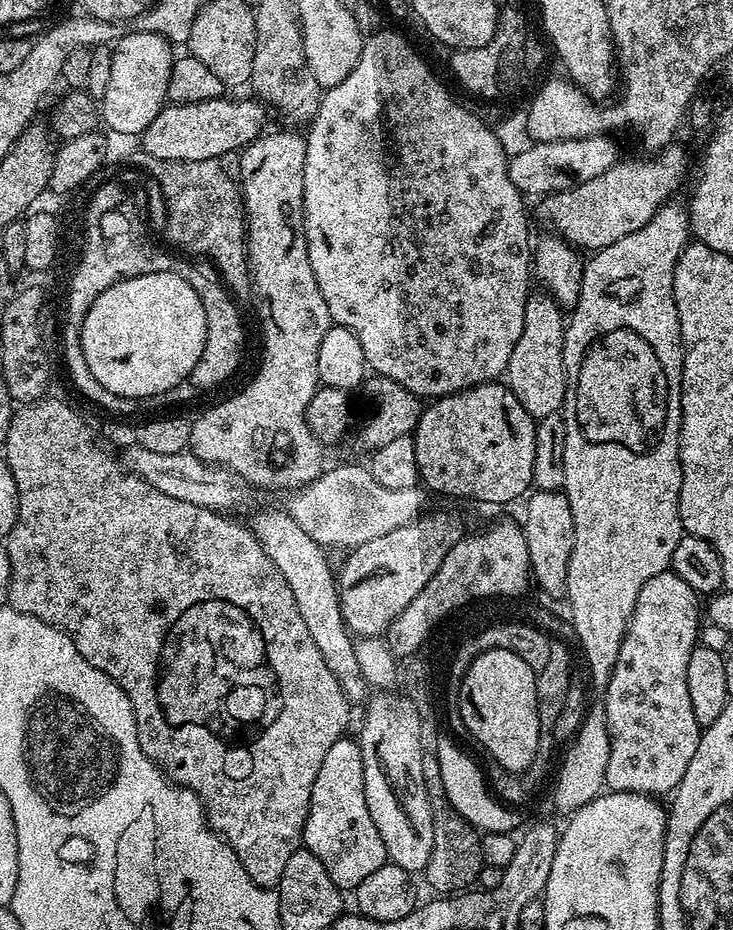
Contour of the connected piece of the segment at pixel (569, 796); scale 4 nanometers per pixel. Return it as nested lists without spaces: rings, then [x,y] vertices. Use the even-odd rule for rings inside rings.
[[[603,703],[596,705],[584,716],[572,745],[564,752],[564,761],[560,764],[560,773],[556,776],[556,785],[552,788],[552,804],[563,814],[577,812],[593,798],[605,791],[606,766],[610,763],[610,734],[608,719]]]

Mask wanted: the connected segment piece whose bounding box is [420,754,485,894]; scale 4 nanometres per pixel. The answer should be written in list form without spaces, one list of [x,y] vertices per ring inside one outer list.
[[[435,754],[421,755],[420,761],[434,826],[434,846],[430,850],[430,862],[426,862],[422,869],[422,876],[428,879],[429,886],[436,891],[433,893],[460,894],[475,885],[480,868],[485,864],[480,845],[481,833],[451,805]]]

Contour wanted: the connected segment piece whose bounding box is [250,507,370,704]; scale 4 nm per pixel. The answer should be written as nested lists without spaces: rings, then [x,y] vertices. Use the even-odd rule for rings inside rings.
[[[283,507],[264,508],[254,513],[250,527],[262,550],[266,550],[274,566],[278,566],[278,574],[286,578],[286,586],[290,586],[294,594],[294,606],[298,606],[298,614],[302,614],[302,622],[310,638],[314,638],[314,646],[318,646],[326,666],[330,666],[330,672],[338,679],[344,696],[349,703],[363,703],[370,694],[370,685],[362,678],[354,653],[355,641],[342,618],[338,580],[324,557],[325,549],[314,542]]]

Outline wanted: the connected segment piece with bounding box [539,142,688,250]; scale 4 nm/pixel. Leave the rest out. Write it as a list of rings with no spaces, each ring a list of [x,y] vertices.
[[[673,142],[661,148],[649,160],[617,160],[606,174],[590,178],[590,182],[576,184],[565,192],[552,192],[539,201],[540,216],[551,231],[564,237],[569,244],[581,249],[599,250],[610,246],[634,230],[642,230],[650,218],[656,216],[661,204],[667,204],[680,188],[688,172],[688,156]]]

